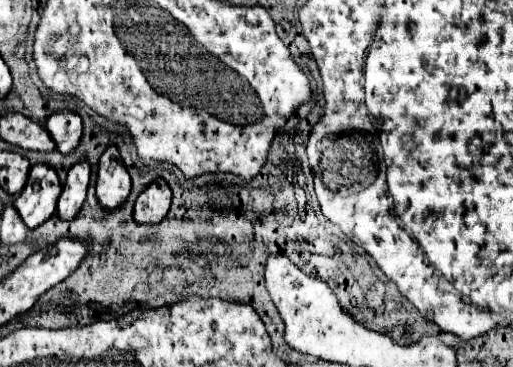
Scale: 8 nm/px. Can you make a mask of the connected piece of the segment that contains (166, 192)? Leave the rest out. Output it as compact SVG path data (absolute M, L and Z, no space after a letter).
M163 178L153 180L135 200L133 216L141 224L157 224L171 204L171 188Z

